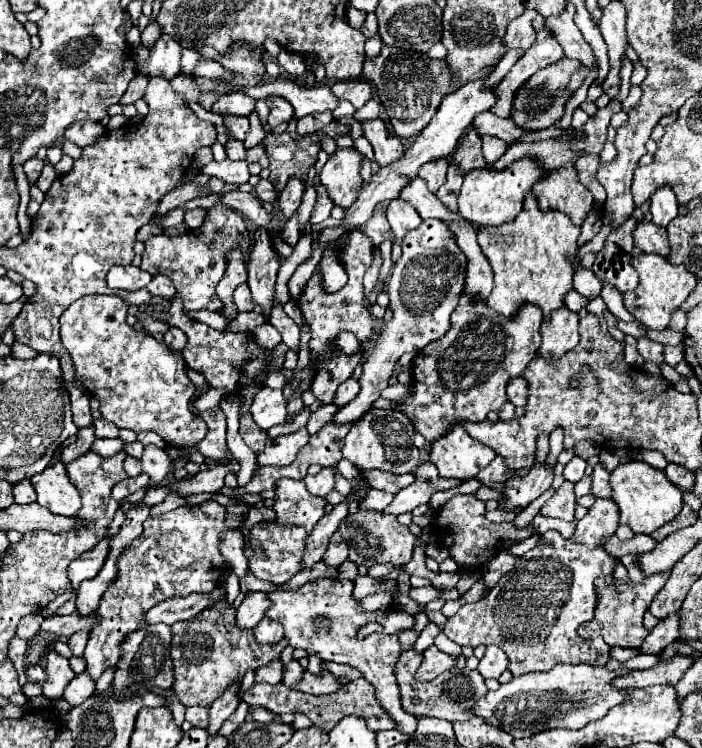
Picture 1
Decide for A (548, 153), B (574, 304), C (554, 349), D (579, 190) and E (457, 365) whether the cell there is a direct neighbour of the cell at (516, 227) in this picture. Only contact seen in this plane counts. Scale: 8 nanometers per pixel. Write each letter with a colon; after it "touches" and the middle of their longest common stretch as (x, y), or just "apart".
A: apart
B: touches (564, 298)
C: touches (554, 311)
D: touches (554, 210)
E: touches (516, 312)

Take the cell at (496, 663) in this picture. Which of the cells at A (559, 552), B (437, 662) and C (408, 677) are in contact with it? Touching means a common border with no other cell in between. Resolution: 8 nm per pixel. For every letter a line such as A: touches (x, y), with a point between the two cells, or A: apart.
A: touches (502, 651)
B: apart
C: touches (480, 674)

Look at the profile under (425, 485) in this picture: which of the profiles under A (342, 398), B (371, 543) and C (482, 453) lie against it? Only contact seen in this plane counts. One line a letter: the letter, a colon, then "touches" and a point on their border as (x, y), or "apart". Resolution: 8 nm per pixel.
A: apart
B: touches (388, 514)
C: touches (441, 475)

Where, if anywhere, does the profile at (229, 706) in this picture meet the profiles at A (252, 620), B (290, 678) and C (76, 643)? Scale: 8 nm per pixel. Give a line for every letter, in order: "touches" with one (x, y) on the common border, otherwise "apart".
A: apart
B: apart
C: apart

